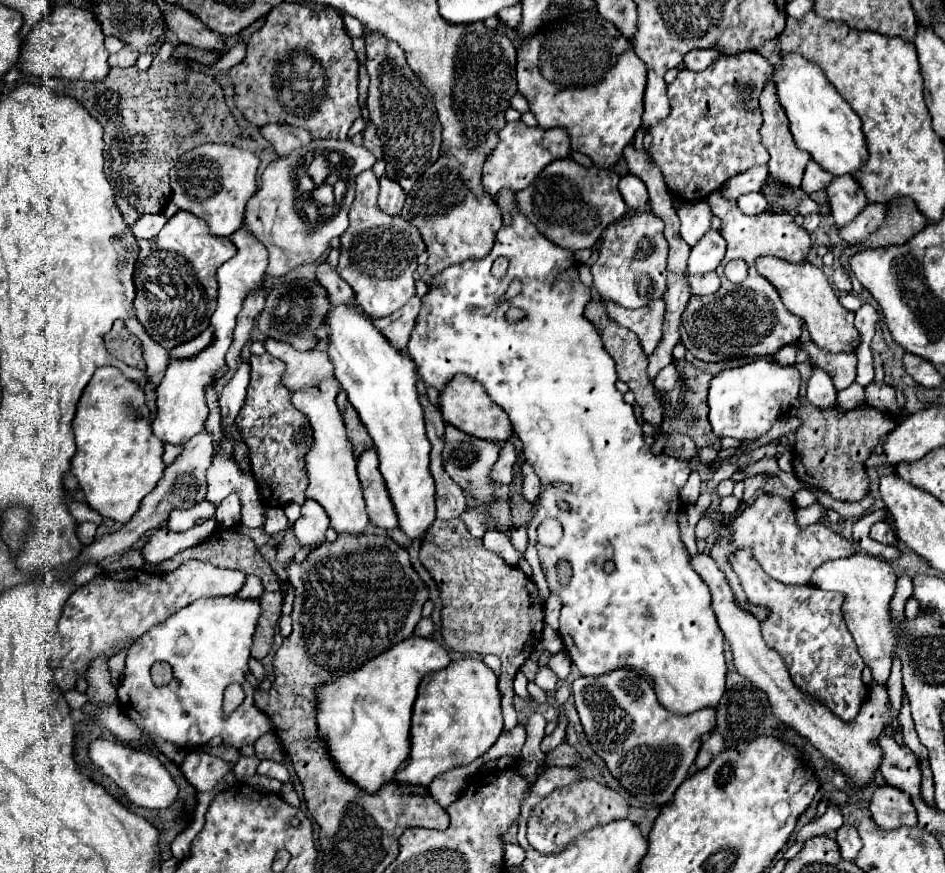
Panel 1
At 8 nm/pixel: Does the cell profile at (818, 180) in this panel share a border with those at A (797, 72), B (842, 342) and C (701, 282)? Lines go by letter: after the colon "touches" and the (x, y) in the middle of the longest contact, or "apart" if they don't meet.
A: touches (822, 166)
B: apart
C: apart

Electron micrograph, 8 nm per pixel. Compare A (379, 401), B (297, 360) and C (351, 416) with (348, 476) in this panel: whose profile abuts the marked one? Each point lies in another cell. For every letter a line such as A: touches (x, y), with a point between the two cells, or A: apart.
A: touches (338, 381)
B: touches (313, 384)
C: touches (344, 424)

